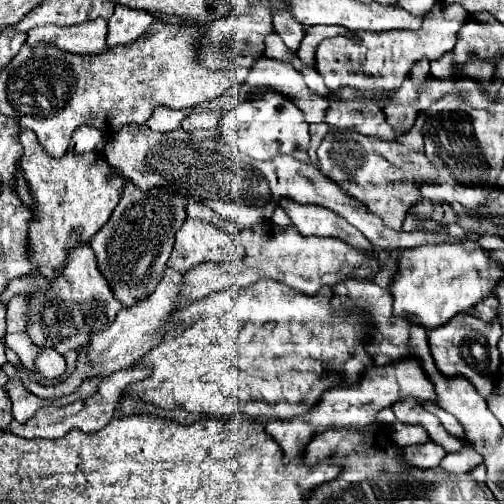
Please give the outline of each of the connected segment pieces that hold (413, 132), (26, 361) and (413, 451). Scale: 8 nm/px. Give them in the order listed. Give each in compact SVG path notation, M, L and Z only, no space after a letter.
M423 110L419 111L415 120L414 126L405 134L399 136L397 142L405 144L409 150L423 150L424 149L424 131L423 126L428 122L428 119Z
M7 334L5 336L5 344L11 350L17 352L17 356L23 362L23 366L27 366L29 370L35 370L33 368L33 356L37 356L37 348L35 348L35 344L31 342L31 338L27 334L25 336L21 336L21 334Z
M427 442L421 446L403 446L401 450L401 460L407 466L419 466L419 468L435 468L439 466L439 460L445 456L445 450L435 444Z

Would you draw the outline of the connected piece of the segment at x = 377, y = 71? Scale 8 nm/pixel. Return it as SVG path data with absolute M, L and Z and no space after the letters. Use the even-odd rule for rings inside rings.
M437 2L418 31L357 32L361 36L359 44L343 36L325 38L316 49L315 68L323 76L325 86L329 90L349 86L355 88L359 94L369 94L373 100L379 100L401 86L405 74L409 74L415 62L419 62L421 58L435 60L445 52L453 50L457 42L457 32L467 22L467 18L469 12L465 12L459 4ZM389 72L393 78L389 76Z

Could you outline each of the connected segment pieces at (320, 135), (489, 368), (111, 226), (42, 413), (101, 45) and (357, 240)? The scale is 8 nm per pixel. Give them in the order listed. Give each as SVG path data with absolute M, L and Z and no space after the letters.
M323 122L323 124L311 124L311 148L309 148L309 154L311 154L311 160L317 160L315 156L315 150L319 148L321 140L325 138L325 134L329 132L329 126Z
M457 314L453 316L453 320L449 320L449 324L429 330L429 348L435 366L445 376L455 376L455 374L465 376L477 388L477 392L483 398L487 398L493 388L491 380L499 368L499 352L497 352L499 338L501 338L501 324L497 320L483 322L473 314Z
M131 180L123 184L121 200L113 210L109 222L105 228L101 228L99 236L89 242L91 250L95 252L99 272L105 276L113 296L121 304L133 306L157 288L173 250L175 232L187 218L185 208L187 198L171 188L139 190Z
M131 366L125 370L117 370L115 374L111 374L107 380L103 380L99 384L97 394L93 394L85 400L75 400L67 406L45 406L45 408L37 410L37 414L31 420L27 420L25 424L19 424L13 420L9 430L23 438L61 438L63 434L67 434L73 428L83 430L83 432L97 432L115 418L115 406L121 400L121 392L125 392L125 388L129 384L145 380L149 374L151 374L149 366Z
M103 18L91 20L89 24L81 26L69 26L69 28L57 28L57 26L41 26L33 28L27 38L29 44L39 42L53 42L65 52L73 54L101 54L107 52L107 22Z
M281 198L279 204L285 208L285 212L291 218L291 224L303 236L311 236L311 234L313 236L337 236L355 248L371 250L369 240L357 228L353 228L347 220L339 218L333 210L325 206L299 204L291 198Z

